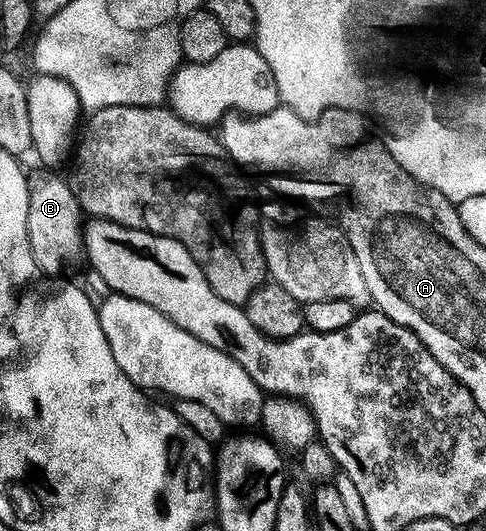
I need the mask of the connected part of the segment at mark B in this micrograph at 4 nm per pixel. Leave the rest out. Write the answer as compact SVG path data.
M37 168L29 171L26 183L28 184L28 244L32 248L32 260L36 260L39 270L46 276L62 276L65 270L70 270L84 258L82 249L82 228L84 215L78 207L76 196L72 196L72 188L65 177L62 178L50 168Z

